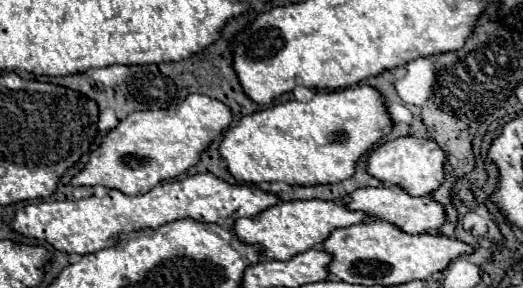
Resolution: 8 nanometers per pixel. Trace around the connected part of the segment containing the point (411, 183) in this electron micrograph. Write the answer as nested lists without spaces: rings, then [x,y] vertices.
[[[400,137],[380,145],[368,159],[368,173],[380,179],[384,185],[400,185],[410,195],[430,195],[444,183],[444,161],[446,153],[438,147],[434,139]]]

